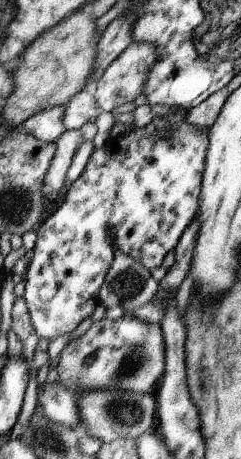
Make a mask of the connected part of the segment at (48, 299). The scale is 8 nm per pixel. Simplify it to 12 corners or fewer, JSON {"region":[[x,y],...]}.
{"region":[[186,109],[95,148],[40,225],[39,338],[98,304],[114,250],[150,272],[200,211]]}

